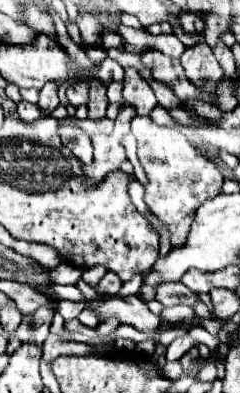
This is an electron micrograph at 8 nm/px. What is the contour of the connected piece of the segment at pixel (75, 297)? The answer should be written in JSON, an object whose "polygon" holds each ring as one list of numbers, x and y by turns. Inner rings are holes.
{"polygon":[[51,285,49,291,53,291,59,299,71,299,71,301,81,301,83,295,75,285]]}

